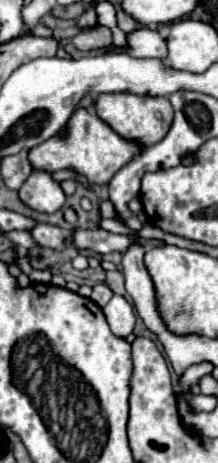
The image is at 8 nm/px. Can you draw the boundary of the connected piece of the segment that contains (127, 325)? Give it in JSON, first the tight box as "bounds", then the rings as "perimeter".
{"bounds":[105,295,135,337],"perimeter":[[[115,295],[105,307],[105,317],[109,319],[109,327],[111,331],[117,335],[117,337],[127,337],[133,333],[133,327],[135,327],[135,313],[133,313],[133,307],[121,297],[121,295]]]}

